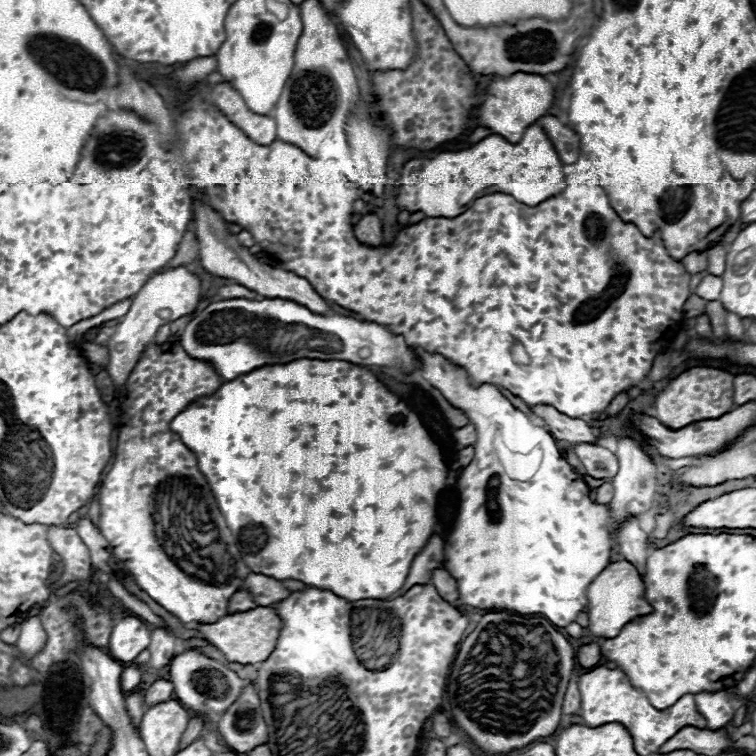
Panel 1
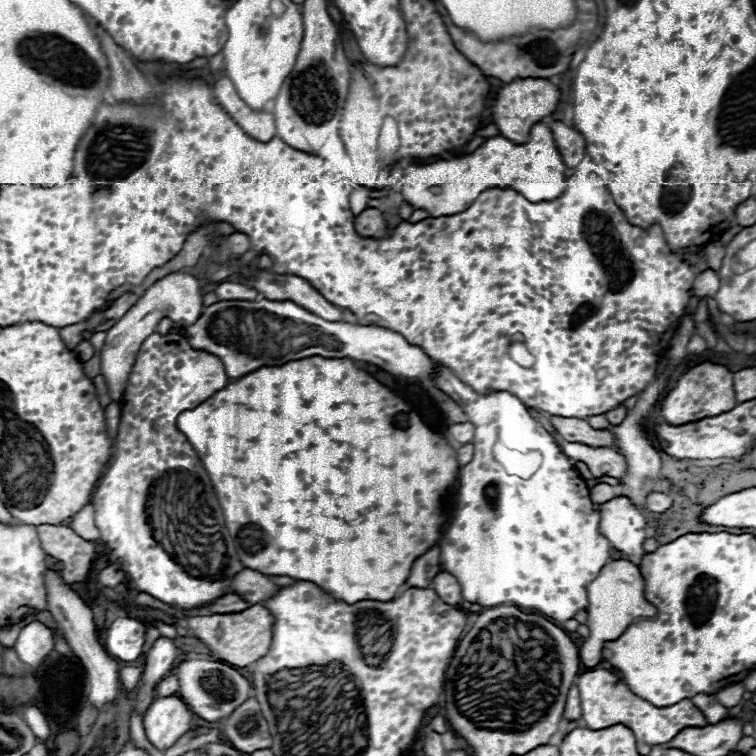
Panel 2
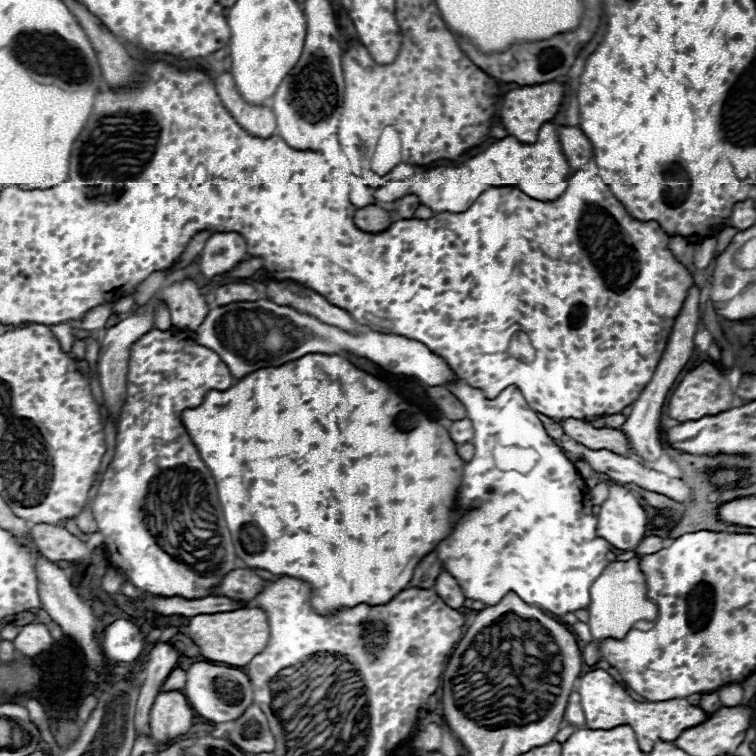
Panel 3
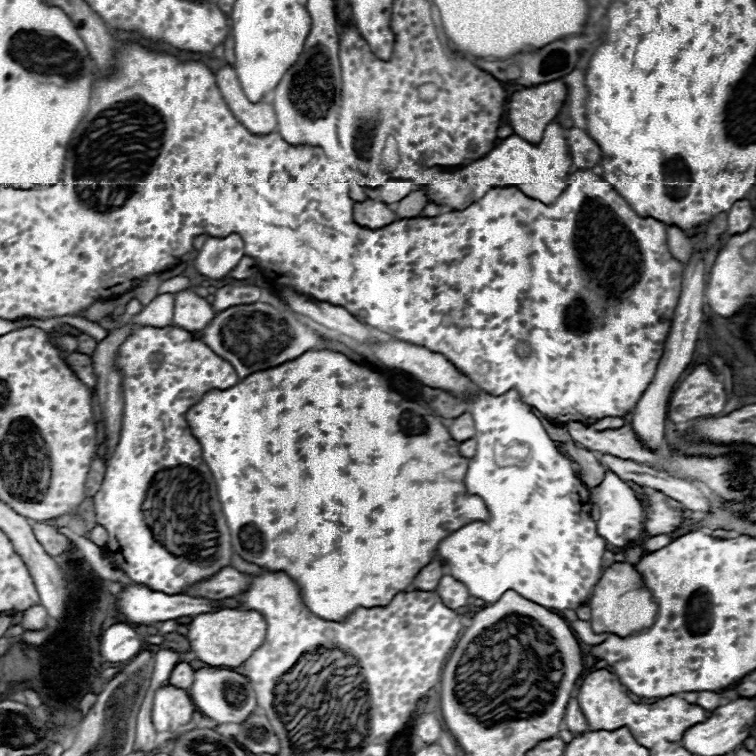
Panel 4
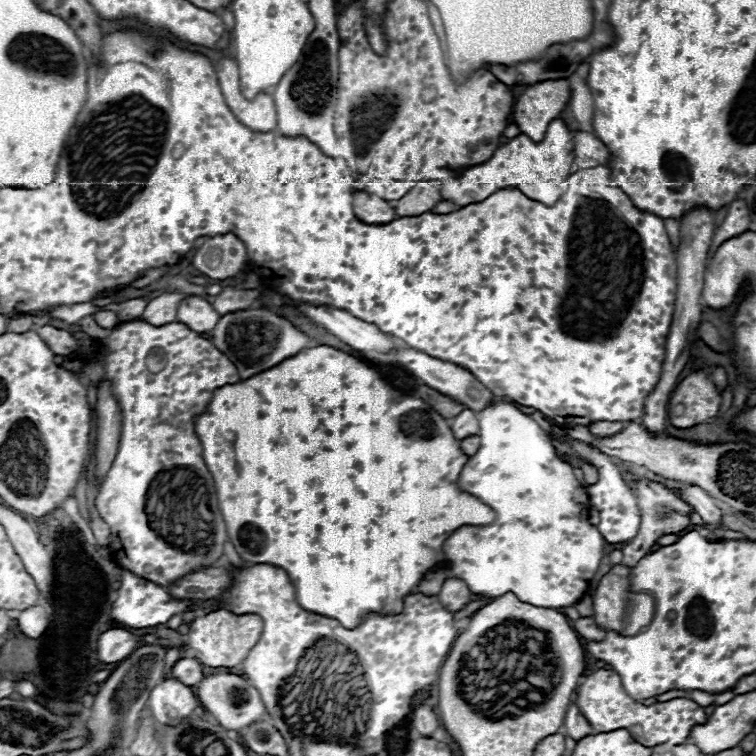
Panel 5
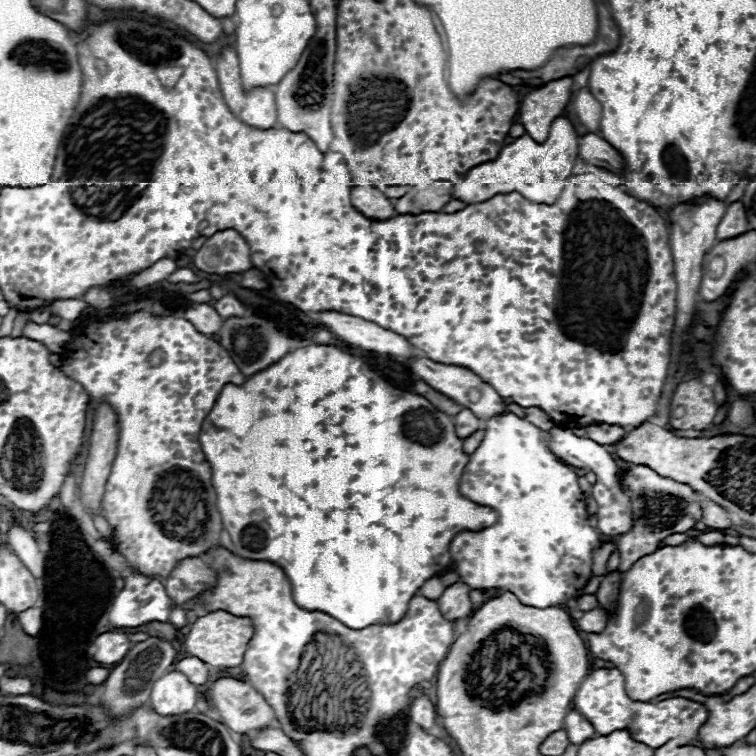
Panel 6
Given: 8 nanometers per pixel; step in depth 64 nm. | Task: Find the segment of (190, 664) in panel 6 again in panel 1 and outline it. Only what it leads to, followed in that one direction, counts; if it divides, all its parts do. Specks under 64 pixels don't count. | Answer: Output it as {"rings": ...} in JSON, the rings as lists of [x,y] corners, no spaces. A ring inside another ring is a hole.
{"rings":[[[158,680],[158,682],[154,682],[154,684],[146,690],[144,702],[146,702],[146,706],[154,706],[154,704],[158,704],[158,702],[164,702],[164,700],[172,698],[172,694],[174,694],[172,682],[170,682],[170,680]]]}

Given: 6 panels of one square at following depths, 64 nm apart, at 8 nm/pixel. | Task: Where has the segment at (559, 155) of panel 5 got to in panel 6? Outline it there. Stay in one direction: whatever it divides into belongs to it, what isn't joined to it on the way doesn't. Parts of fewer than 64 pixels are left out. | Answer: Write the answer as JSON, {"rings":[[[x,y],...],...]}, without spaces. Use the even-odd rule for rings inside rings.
{"rings":[[[558,116],[548,132],[548,138],[538,144],[528,134],[516,138],[512,144],[504,146],[496,160],[484,162],[466,172],[462,182],[452,188],[452,196],[466,204],[484,202],[496,194],[518,192],[528,202],[536,204],[554,204],[564,190],[566,178],[572,172],[572,166],[578,158],[578,134],[572,122],[564,116]]]}

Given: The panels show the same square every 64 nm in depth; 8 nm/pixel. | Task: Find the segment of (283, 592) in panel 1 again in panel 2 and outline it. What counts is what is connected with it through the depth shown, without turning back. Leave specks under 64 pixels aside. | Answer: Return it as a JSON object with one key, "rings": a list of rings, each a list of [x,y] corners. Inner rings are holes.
{"rings":[[[244,568],[236,578],[232,578],[232,590],[234,594],[240,594],[250,604],[260,604],[262,600],[270,598],[278,590],[276,584],[272,584],[264,574]]]}

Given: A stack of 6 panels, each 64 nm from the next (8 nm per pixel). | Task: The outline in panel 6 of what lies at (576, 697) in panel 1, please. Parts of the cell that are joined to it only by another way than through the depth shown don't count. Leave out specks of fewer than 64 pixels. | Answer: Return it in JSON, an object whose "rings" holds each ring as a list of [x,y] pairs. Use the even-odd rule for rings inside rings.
{"rings":[[[570,710],[566,714],[566,718],[564,718],[564,730],[568,732],[568,740],[572,744],[578,744],[578,746],[582,742],[586,742],[586,740],[590,740],[590,738],[596,736],[594,726],[584,716],[580,716],[576,710]]]}

